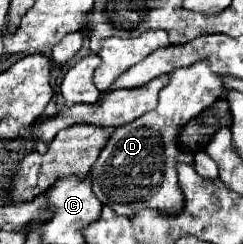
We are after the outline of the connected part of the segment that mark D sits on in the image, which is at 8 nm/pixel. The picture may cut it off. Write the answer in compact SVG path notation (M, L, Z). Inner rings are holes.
M207 62L177 68L175 74L171 74L169 84L159 92L159 106L125 126L119 126L101 150L101 156L91 170L93 192L99 202L111 206L119 216L127 218L133 218L141 208L159 210L167 216L181 214L185 196L177 182L177 164L193 164L193 154L181 150L177 130L209 108L221 94L221 78L211 72Z

